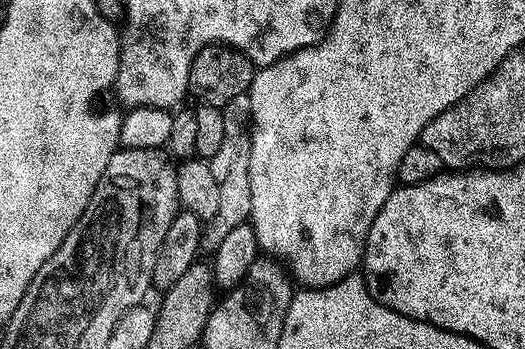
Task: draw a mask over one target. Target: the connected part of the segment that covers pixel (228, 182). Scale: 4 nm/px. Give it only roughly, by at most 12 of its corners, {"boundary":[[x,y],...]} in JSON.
{"boundary":[[251,98],[221,109],[223,143],[214,237],[246,223],[251,206]]}

